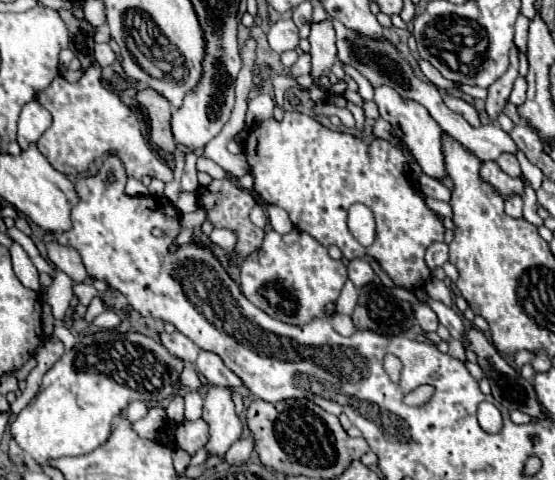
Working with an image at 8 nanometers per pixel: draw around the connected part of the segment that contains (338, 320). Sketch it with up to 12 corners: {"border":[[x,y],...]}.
{"border":[[334,313],[330,323],[340,335],[348,337],[356,331],[352,317]]}

